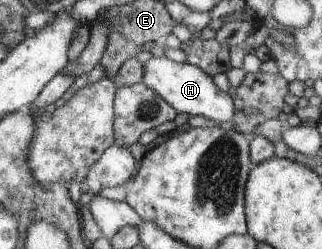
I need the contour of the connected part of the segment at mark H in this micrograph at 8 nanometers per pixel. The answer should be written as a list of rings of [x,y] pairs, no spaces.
[[[167,57],[150,58],[144,63],[144,76],[142,76],[142,84],[149,86],[150,90],[154,90],[156,94],[161,95],[174,107],[178,113],[186,112],[192,116],[204,116],[214,120],[216,124],[232,128],[232,118],[237,113],[233,99],[218,88],[212,81],[212,77],[206,74],[201,67],[184,62],[176,62]]]

